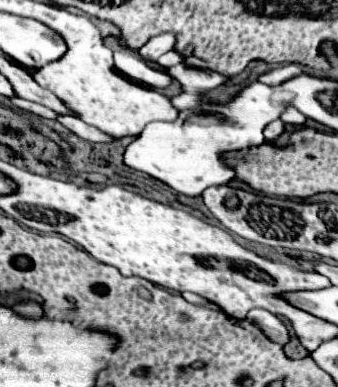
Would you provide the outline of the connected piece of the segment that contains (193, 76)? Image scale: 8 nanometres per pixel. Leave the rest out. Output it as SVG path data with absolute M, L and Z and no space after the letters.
M178 63L178 65L170 67L168 75L172 75L182 85L182 93L172 99L176 109L198 107L202 103L202 93L206 93L206 91L228 81L228 77L224 77L220 73L188 67L186 63Z

